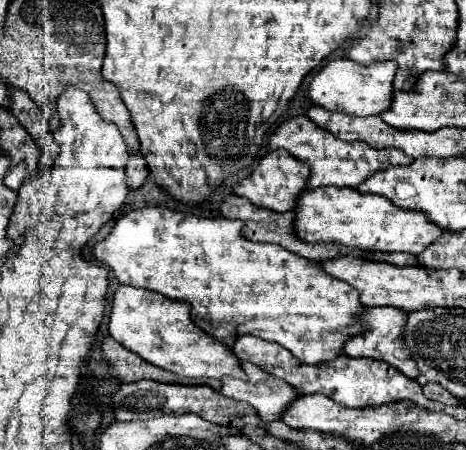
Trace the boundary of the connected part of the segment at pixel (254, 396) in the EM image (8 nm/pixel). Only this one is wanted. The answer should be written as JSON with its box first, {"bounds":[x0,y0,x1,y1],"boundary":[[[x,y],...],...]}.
{"bounds":[221,361,297,423],"boundary":[[[243,361],[241,367],[249,379],[243,381],[233,377],[223,377],[221,393],[255,407],[261,421],[265,423],[277,421],[279,415],[285,411],[287,403],[291,403],[291,399],[295,399],[297,393],[291,391],[291,387],[283,383],[283,379],[275,379],[273,375],[267,375],[253,363]]]}

